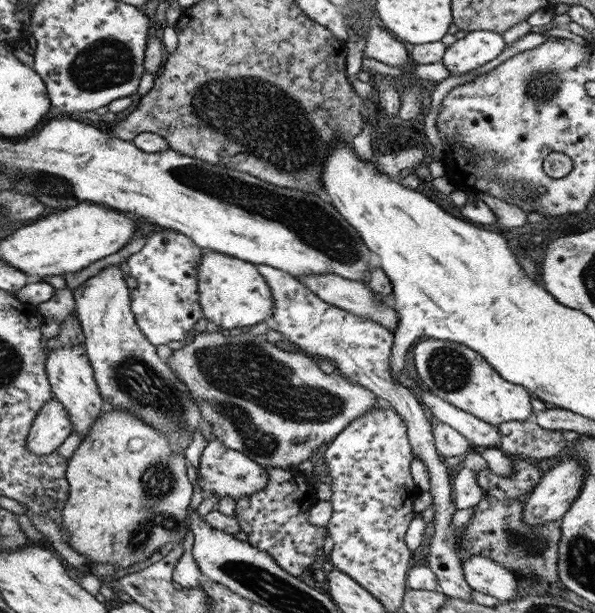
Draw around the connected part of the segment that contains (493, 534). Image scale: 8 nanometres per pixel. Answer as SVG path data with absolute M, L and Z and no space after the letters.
M484 496L476 505L471 507L474 509L468 522L461 528L461 537L458 539L456 551L458 559L462 563L464 558L469 555L479 555L490 558L493 562L500 564L503 568L519 574L522 568L529 568L531 572L545 579L545 582L557 582L557 549L560 537L559 520L546 522L539 526L529 526L522 520L522 504L517 501L517 498L509 498L505 500L497 500L492 496Z

